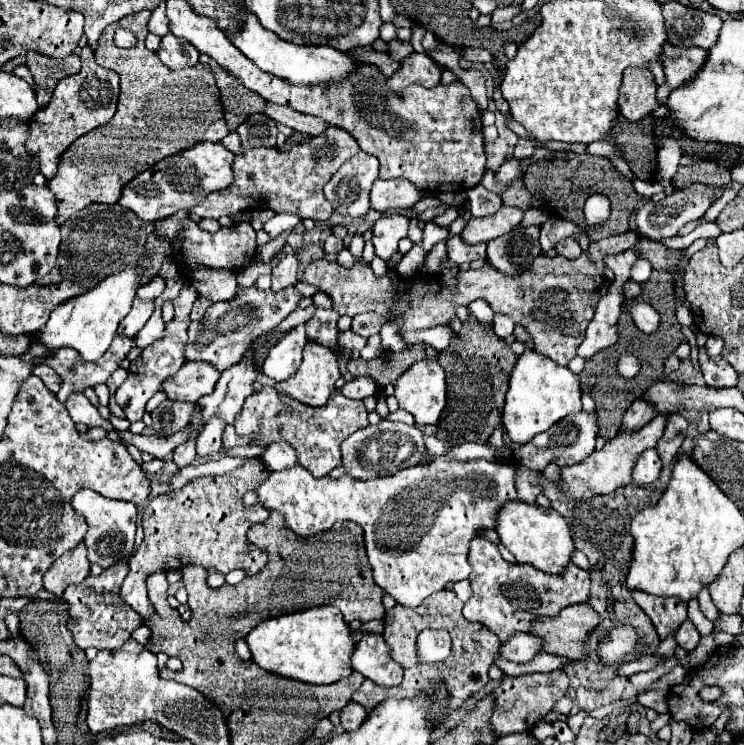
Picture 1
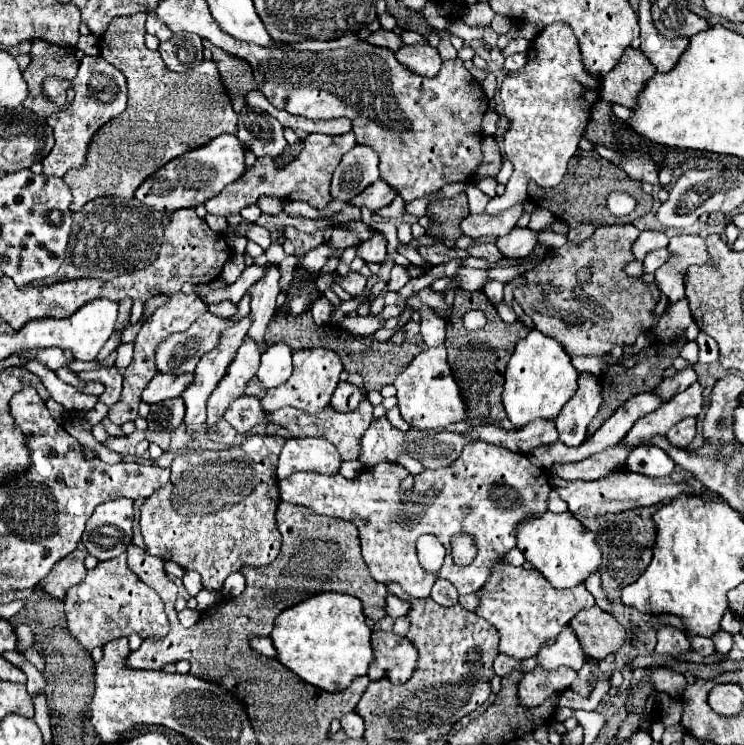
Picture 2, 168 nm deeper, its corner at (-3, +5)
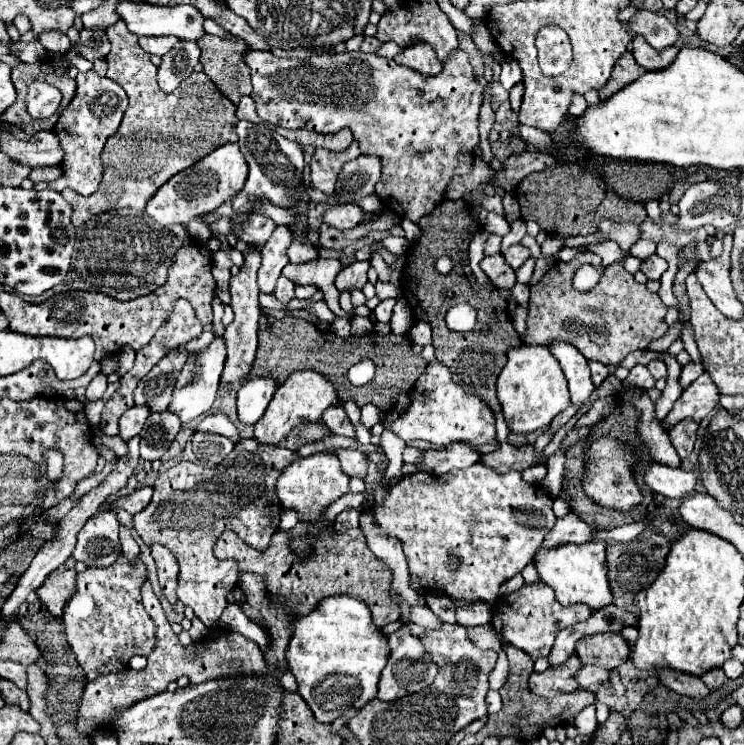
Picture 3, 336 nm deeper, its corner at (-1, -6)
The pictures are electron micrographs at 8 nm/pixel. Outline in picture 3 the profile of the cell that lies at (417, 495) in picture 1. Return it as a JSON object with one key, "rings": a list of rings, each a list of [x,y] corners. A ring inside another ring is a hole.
{"rings":[[[477,461],[467,469],[453,469],[441,477],[427,473],[413,473],[403,477],[397,485],[389,485],[381,507],[373,507],[373,517],[377,529],[383,535],[397,537],[403,543],[403,553],[409,563],[409,573],[421,583],[425,591],[439,591],[453,601],[493,601],[499,595],[503,581],[519,573],[531,557],[541,547],[545,535],[555,523],[555,513],[551,509],[553,499],[537,485],[527,483],[519,471],[499,473],[485,463]],[[449,555],[459,555],[463,559],[461,569],[451,571],[447,567]]]}

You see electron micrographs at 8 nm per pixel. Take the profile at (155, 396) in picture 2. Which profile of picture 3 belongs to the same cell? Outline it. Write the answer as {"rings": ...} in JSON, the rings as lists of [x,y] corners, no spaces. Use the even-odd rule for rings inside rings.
{"rings":[[[135,405],[135,407],[131,407],[129,411],[125,411],[125,415],[121,415],[121,419],[119,419],[119,429],[121,429],[121,437],[125,439],[125,441],[129,441],[131,437],[135,437],[135,435],[139,435],[139,431],[141,431],[141,427],[143,427],[143,423],[147,421],[147,417],[149,417],[149,407],[145,407],[145,405]]]}

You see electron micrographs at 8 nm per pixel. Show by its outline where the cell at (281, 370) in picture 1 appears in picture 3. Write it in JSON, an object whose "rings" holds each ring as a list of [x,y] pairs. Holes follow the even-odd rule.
{"rings":[[[261,375],[247,379],[243,387],[237,393],[237,413],[243,423],[257,423],[257,419],[263,417],[275,389],[277,381],[271,375]]]}

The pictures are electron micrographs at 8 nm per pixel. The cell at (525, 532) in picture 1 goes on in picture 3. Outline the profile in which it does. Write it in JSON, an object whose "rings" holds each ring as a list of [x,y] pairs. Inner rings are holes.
{"rings":[[[589,541],[581,545],[563,543],[561,547],[553,547],[549,551],[537,551],[533,557],[535,569],[539,579],[555,591],[555,597],[561,605],[575,605],[585,603],[593,611],[603,609],[605,605],[613,603],[611,589],[607,583],[607,563],[605,563],[605,543],[603,541]]]}

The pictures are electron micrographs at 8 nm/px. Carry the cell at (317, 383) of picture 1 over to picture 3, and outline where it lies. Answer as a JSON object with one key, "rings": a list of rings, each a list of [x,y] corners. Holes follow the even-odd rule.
{"rings":[[[295,371],[287,377],[285,383],[281,383],[265,411],[265,415],[255,423],[255,439],[259,443],[279,443],[283,441],[289,431],[303,421],[317,421],[321,419],[323,411],[337,403],[337,389],[333,389],[333,383],[317,371]]]}

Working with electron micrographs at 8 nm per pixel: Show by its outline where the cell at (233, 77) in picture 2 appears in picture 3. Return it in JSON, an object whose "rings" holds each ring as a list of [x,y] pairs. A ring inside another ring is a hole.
{"rings":[[[205,35],[205,39],[199,41],[199,47],[203,71],[233,105],[237,105],[243,95],[251,95],[251,71],[241,59],[247,51],[243,43]]]}

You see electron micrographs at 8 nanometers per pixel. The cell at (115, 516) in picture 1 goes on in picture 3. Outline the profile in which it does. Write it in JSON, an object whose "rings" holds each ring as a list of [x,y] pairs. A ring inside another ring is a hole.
{"rings":[[[115,511],[89,517],[77,535],[73,557],[89,567],[111,567],[121,555],[119,525]]]}

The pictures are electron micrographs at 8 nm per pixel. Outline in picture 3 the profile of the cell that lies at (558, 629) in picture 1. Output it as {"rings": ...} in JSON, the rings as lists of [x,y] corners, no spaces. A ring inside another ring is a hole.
{"rings":[[[597,633],[579,639],[575,653],[583,665],[599,665],[605,669],[615,669],[629,659],[629,643],[621,635]]]}

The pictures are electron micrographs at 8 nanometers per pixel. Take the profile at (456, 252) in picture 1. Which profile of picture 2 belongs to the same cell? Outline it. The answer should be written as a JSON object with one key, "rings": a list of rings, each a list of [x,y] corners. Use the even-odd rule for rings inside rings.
{"rings":[[[475,244],[467,250],[471,256],[477,256],[477,258],[485,258],[489,262],[497,262],[503,258],[503,254],[499,252],[499,248],[495,244]]]}

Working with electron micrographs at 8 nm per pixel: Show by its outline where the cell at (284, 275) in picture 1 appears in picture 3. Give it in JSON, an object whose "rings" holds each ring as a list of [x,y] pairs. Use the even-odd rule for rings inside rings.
{"rings":[[[281,275],[279,281],[277,281],[277,285],[275,285],[275,291],[273,293],[275,293],[275,297],[281,303],[289,303],[293,299],[293,289],[295,289],[295,285],[285,275]]]}

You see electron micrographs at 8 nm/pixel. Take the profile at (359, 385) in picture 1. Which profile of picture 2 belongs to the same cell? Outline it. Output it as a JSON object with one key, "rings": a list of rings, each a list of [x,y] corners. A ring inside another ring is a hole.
{"rings":[[[339,382],[337,390],[333,392],[333,398],[331,398],[331,408],[335,408],[337,412],[351,412],[359,406],[359,402],[361,402],[359,388],[355,388],[347,382]]]}

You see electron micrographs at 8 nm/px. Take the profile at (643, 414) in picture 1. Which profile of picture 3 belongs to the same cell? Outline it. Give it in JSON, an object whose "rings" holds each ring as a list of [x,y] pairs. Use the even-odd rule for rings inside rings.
{"rings":[[[689,363],[689,365],[685,365],[683,369],[681,369],[681,377],[679,377],[679,385],[683,387],[683,389],[687,389],[699,375],[703,375],[703,365],[701,363]]]}

